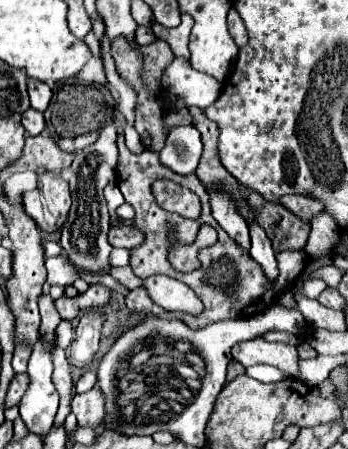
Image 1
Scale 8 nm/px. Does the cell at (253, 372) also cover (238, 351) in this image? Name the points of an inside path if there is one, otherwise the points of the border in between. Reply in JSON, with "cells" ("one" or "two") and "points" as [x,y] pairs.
{"cells":"two","points":[[245,367],[260,364],[270,365],[274,368],[278,368],[278,370],[283,374],[283,379]]}

